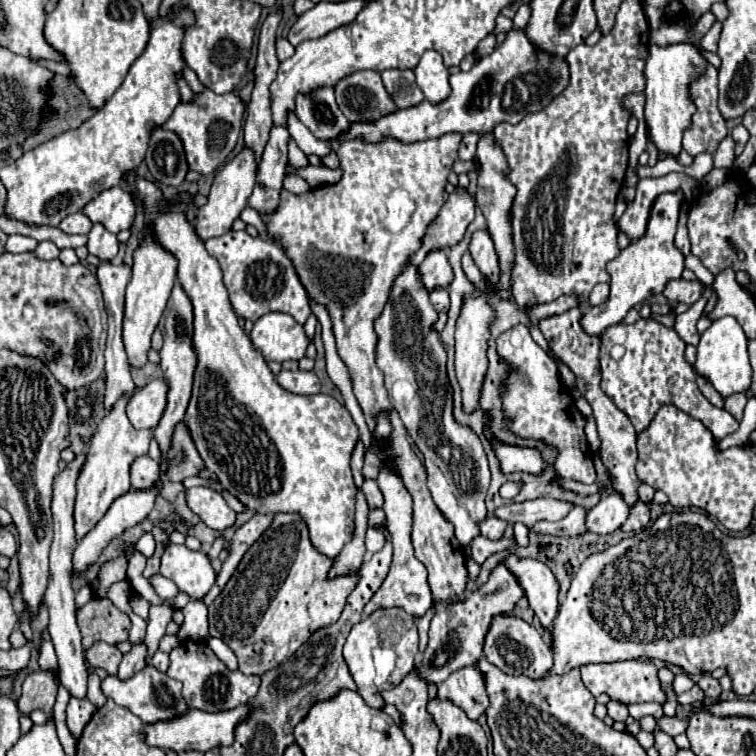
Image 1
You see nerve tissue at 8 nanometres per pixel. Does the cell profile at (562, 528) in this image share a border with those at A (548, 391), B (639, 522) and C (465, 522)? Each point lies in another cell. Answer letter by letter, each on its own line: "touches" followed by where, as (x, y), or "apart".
A: apart
B: apart
C: apart

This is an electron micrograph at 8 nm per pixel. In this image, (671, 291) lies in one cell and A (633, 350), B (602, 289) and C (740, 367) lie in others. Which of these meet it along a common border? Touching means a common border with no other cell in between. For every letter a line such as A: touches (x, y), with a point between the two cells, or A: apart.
A: apart
B: apart
C: apart

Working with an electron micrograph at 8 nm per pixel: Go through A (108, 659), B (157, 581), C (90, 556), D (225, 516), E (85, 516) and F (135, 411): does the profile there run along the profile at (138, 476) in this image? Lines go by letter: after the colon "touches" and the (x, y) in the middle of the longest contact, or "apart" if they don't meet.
A: apart
B: apart
C: touches (146, 489)
D: apart
E: touches (129, 468)
F: apart

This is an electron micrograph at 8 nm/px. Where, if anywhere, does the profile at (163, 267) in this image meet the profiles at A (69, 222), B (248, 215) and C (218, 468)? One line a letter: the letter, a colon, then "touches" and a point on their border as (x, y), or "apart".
A: apart
B: apart
C: touches (164, 250)

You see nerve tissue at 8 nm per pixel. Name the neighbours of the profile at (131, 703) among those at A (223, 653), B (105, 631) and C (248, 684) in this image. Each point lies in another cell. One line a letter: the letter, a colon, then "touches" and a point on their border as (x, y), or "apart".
A: apart
B: apart
C: touches (181, 688)

